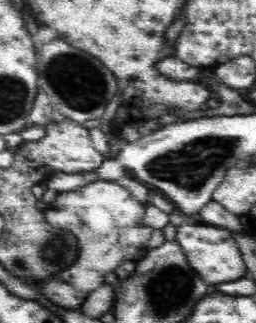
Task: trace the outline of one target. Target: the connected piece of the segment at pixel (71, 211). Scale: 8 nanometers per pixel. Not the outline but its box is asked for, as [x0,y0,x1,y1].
[44,181,153,291]

